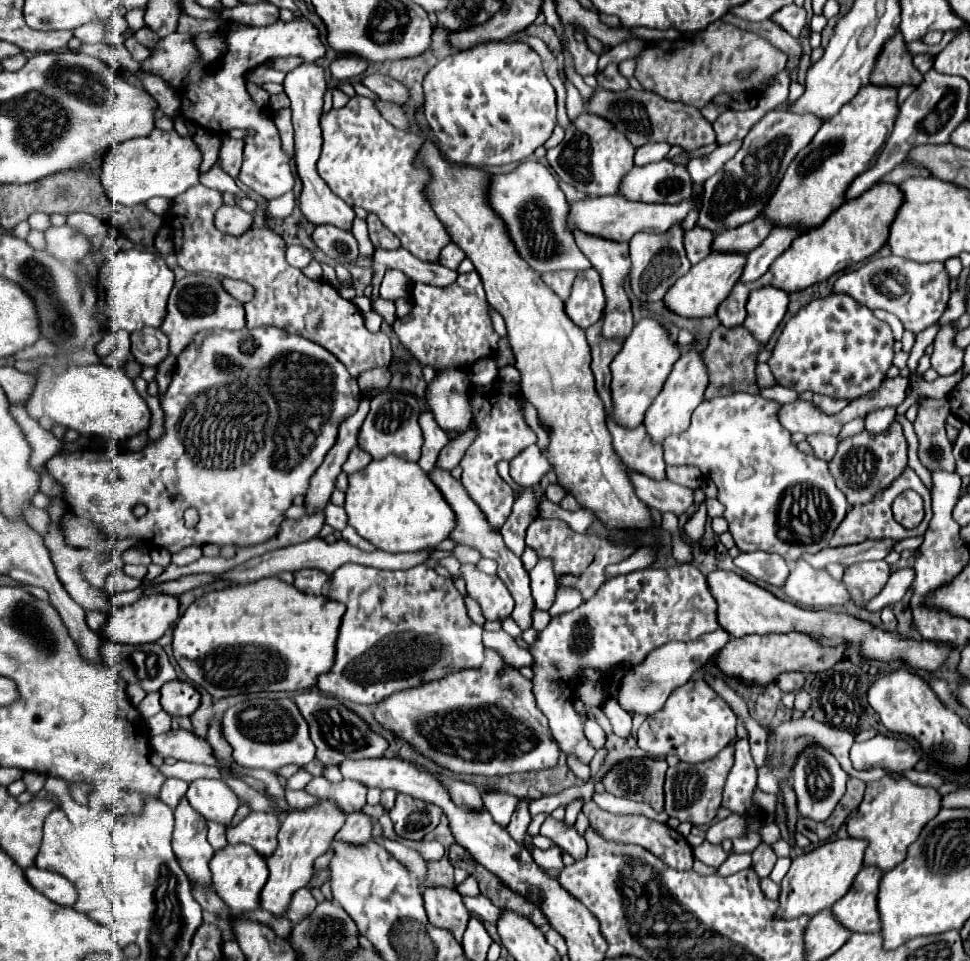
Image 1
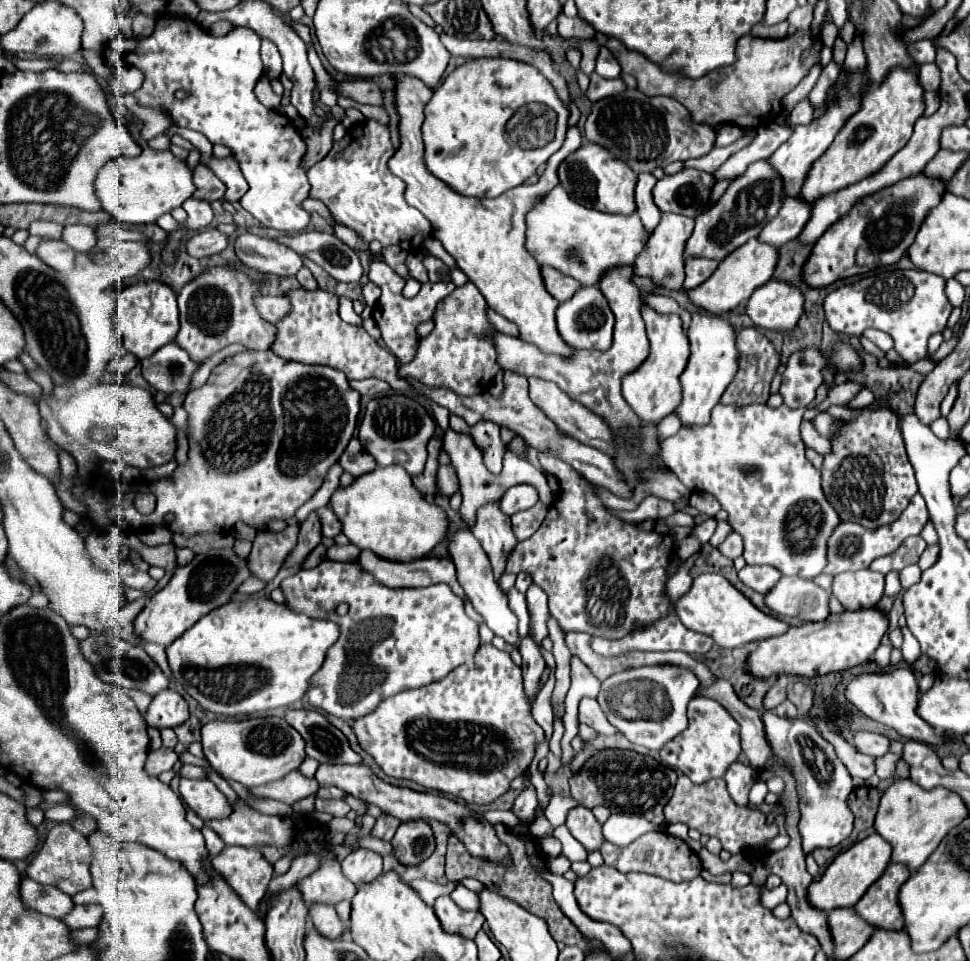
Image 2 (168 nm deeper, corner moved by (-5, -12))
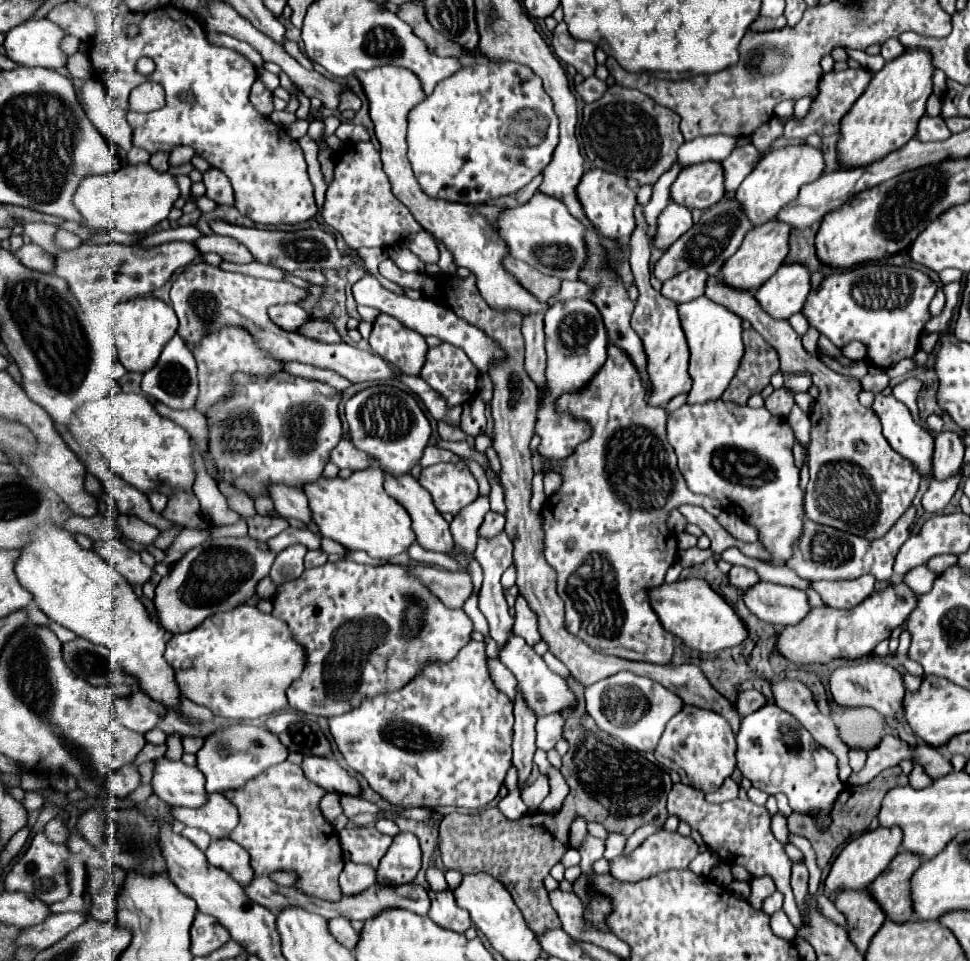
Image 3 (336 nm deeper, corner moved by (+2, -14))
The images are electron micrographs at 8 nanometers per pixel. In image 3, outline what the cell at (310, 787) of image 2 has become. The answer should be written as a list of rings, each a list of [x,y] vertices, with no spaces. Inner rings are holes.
[[[281,762],[267,768],[243,788],[223,794],[239,808],[239,826],[233,830],[231,838],[251,854],[255,874],[269,876],[277,870],[293,870],[297,874],[297,890],[331,902],[341,900],[339,874],[343,868],[343,852],[339,834],[319,810],[319,800],[325,790],[309,782],[301,766]]]

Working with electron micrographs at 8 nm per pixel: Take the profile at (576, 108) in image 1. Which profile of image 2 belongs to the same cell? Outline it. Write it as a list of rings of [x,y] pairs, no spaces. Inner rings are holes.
[[[392,74],[394,78],[394,96],[396,96],[396,112],[400,116],[400,124],[398,124],[398,132],[400,132],[400,148],[394,152],[394,156],[390,158],[388,166],[392,168],[392,174],[396,174],[398,178],[404,180],[406,184],[406,202],[414,208],[418,208],[432,224],[432,234],[442,242],[442,246],[446,248],[446,252],[456,260],[456,266],[468,276],[470,282],[476,284],[476,288],[482,292],[482,296],[486,298],[488,306],[494,308],[498,314],[502,314],[504,318],[508,318],[510,322],[514,322],[520,330],[520,338],[526,342],[532,342],[536,346],[540,346],[540,350],[548,352],[548,354],[570,354],[572,348],[564,346],[564,340],[560,338],[560,334],[556,332],[556,318],[554,312],[558,308],[558,300],[554,300],[546,288],[544,282],[540,278],[540,264],[534,262],[534,258],[524,250],[524,234],[526,234],[526,222],[524,216],[536,206],[536,202],[540,200],[540,196],[548,194],[560,180],[558,180],[558,166],[580,148],[582,136],[578,128],[570,128],[564,140],[564,146],[550,156],[548,166],[542,174],[542,178],[536,184],[524,184],[524,186],[516,186],[496,198],[468,198],[462,194],[456,194],[450,186],[444,186],[444,182],[440,182],[436,176],[432,176],[428,172],[428,168],[424,166],[424,142],[422,142],[422,134],[420,134],[420,126],[424,122],[424,106],[428,104],[428,100],[432,98],[432,90],[418,78],[408,76],[408,74]]]

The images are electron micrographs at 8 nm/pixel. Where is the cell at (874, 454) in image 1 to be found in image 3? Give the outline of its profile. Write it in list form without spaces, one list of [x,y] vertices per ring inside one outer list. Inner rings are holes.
[[[709,276],[705,296],[729,308],[743,320],[749,320],[753,330],[777,350],[782,373],[808,372],[813,376],[813,384],[819,388],[819,398],[809,416],[813,426],[809,442],[811,480],[805,492],[805,516],[817,524],[847,530],[867,540],[887,534],[911,504],[921,478],[909,460],[903,460],[893,452],[881,432],[881,420],[873,416],[873,408],[859,404],[857,394],[861,384],[829,370],[817,355],[809,354],[801,344],[801,336],[793,336],[797,332],[791,324],[787,320],[773,320],[765,314],[751,292],[733,290],[725,286],[719,276]]]

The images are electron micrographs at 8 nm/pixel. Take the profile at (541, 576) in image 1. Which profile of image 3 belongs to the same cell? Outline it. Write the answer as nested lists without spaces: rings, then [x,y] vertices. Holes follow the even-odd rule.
[[[553,712],[549,716],[541,716],[537,720],[537,748],[545,750],[545,752],[555,748],[557,740],[561,740],[563,724],[565,724],[565,718],[563,718],[561,712]]]

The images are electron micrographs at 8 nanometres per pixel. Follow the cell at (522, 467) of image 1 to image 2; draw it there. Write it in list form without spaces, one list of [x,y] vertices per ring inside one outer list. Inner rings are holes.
[[[516,484],[506,490],[506,494],[500,498],[500,510],[506,516],[514,516],[516,512],[528,510],[538,502],[538,492],[530,484]]]

